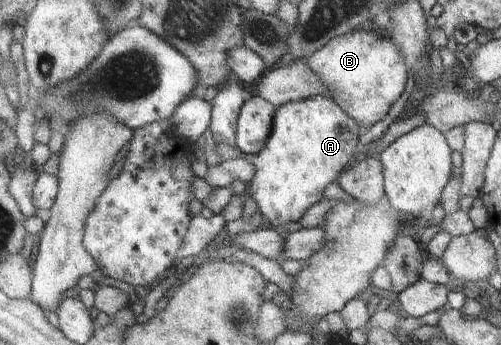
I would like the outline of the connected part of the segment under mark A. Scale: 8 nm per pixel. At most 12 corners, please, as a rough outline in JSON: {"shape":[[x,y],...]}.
{"shape":[[328,96],[277,108],[248,195],[300,222],[358,153]]}

